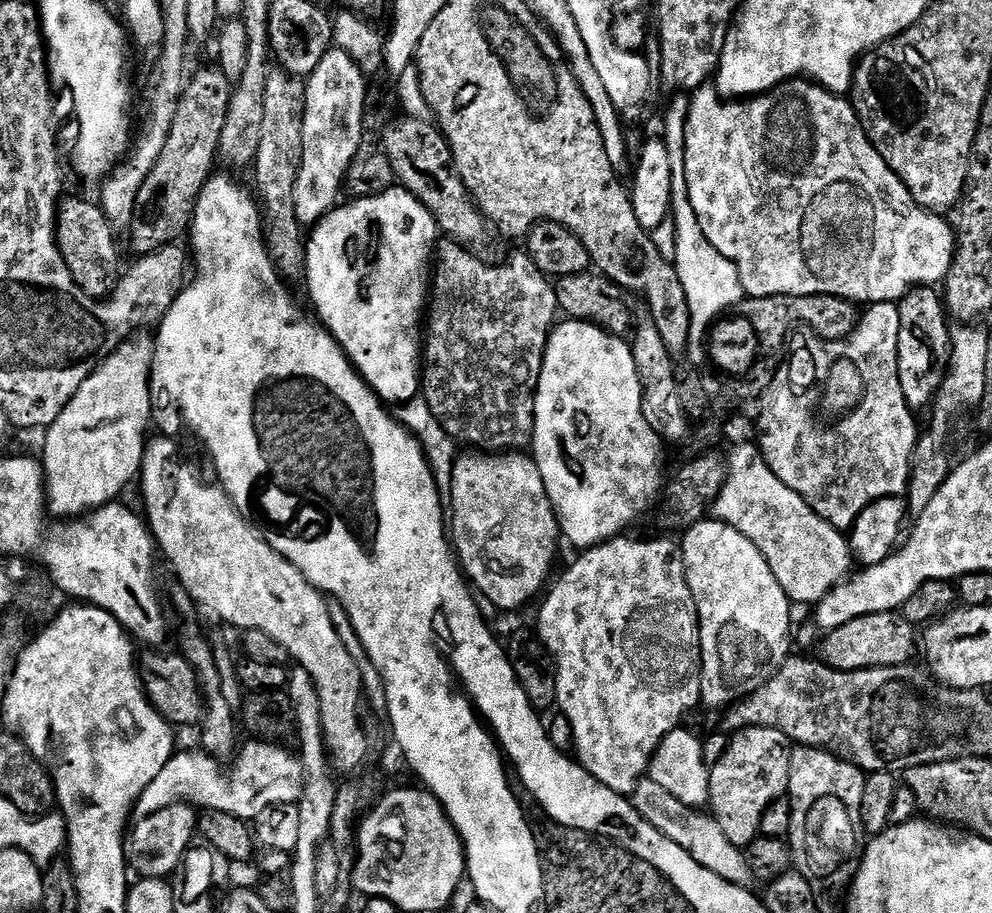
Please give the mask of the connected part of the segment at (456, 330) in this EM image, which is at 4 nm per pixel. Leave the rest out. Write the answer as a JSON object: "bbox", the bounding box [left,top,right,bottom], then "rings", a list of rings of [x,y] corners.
{"bbox":[422,239,558,454],"rings":[[[445,239],[443,243],[437,247],[434,253],[434,272],[436,268],[436,277],[433,275],[430,280],[430,307],[426,312],[426,343],[422,348],[422,399],[424,403],[430,406],[430,410],[434,414],[434,418],[438,418],[440,425],[446,430],[446,434],[451,436],[456,441],[457,445],[467,447],[472,450],[479,450],[484,454],[516,454],[521,450],[527,449],[532,442],[532,431],[536,429],[536,387],[540,381],[540,375],[542,374],[542,366],[544,365],[544,351],[548,346],[549,337],[552,334],[554,325],[558,320],[558,305],[556,302],[556,289],[553,281],[549,277],[540,272],[538,266],[534,264],[531,258],[527,254],[521,254],[521,256],[512,256],[505,264],[500,264],[495,268],[492,264],[487,264],[484,260],[479,260],[475,251],[469,250],[462,244],[457,244],[456,241]]]}

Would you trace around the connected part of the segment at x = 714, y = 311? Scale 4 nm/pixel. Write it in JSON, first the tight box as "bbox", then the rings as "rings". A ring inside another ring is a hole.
{"bbox":[672,170,745,337],"rings":[[[676,170],[673,174],[672,196],[672,224],[676,228],[676,256],[674,263],[676,273],[682,282],[682,290],[686,290],[686,302],[690,306],[690,318],[692,319],[693,337],[707,333],[717,321],[725,314],[731,313],[732,307],[745,299],[744,284],[740,280],[738,270],[734,262],[722,258],[714,246],[702,234],[702,228],[698,224],[697,215],[694,214],[693,206],[690,205],[688,187],[681,171]]]}

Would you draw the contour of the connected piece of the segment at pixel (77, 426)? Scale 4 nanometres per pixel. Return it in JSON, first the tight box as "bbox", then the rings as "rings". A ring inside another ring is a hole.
{"bbox":[42,334,156,518],"rings":[[[136,334],[124,341],[116,352],[97,366],[96,372],[86,378],[74,394],[74,398],[62,410],[62,414],[47,429],[42,463],[46,477],[46,508],[53,517],[80,518],[97,508],[113,503],[116,496],[132,479],[141,475],[146,453],[144,435],[154,413],[152,395],[152,363],[156,358],[156,346],[151,335]]]}

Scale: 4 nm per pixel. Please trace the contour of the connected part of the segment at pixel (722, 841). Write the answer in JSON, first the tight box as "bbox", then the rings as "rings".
{"bbox":[634,778,753,888],"rings":[[[649,778],[641,779],[640,786],[634,793],[634,803],[642,819],[650,822],[654,830],[670,838],[670,842],[682,846],[682,850],[686,850],[686,854],[690,854],[690,858],[694,858],[698,866],[710,870],[710,874],[718,874],[718,878],[738,888],[748,888],[753,883],[752,865],[747,855],[734,846],[730,838],[726,838],[726,834],[722,834],[722,826],[718,826],[718,822],[711,815],[683,805],[669,791],[662,790],[657,782]]]}

